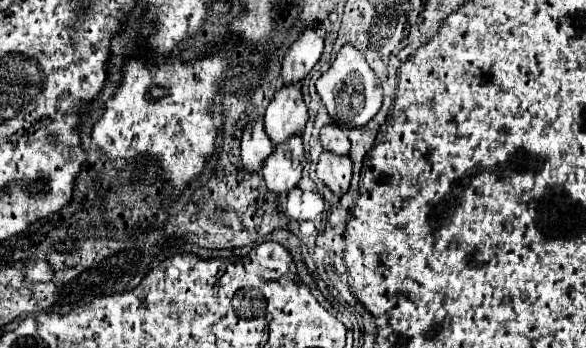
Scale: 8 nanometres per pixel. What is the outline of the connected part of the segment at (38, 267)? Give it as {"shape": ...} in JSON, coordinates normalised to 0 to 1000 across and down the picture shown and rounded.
{"shape":[[[60,750],[60,756],[46,756],[43,767],[43,796],[49,807],[84,807],[90,796],[90,773],[80,750]]]}

